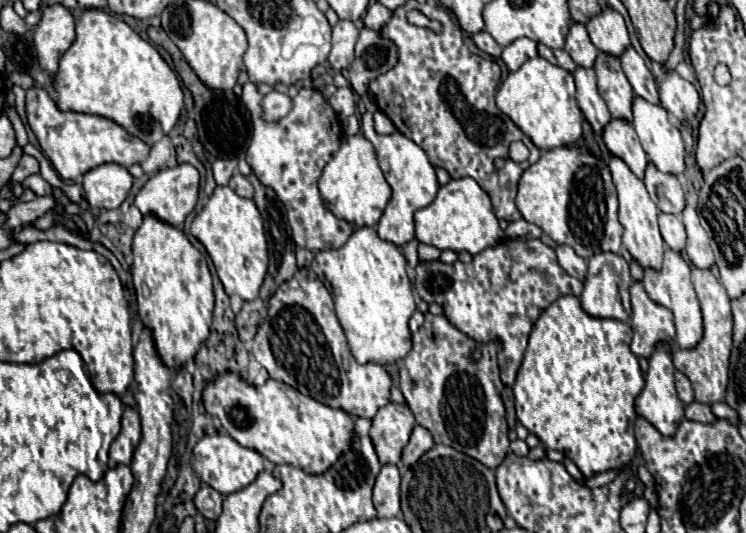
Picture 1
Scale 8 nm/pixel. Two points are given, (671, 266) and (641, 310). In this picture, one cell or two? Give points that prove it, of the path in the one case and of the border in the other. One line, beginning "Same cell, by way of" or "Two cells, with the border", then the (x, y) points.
Two cells, with the border (641, 281), (652, 301), (660, 303), (660, 305), (664, 305), (664, 307), (672, 311), (675, 327), (673, 344)

